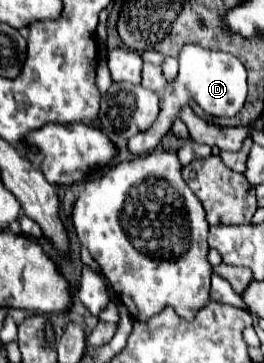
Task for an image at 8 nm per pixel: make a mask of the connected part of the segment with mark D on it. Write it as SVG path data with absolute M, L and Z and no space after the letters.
M184 46L180 52L180 72L178 78L164 88L160 94L160 116L148 128L146 132L136 134L128 140L128 150L132 156L142 156L158 146L158 142L166 136L166 132L172 128L172 122L178 118L178 112L182 106L186 106L190 100L198 102L198 106L212 114L212 116L236 116L238 110L246 102L246 68L242 62L228 54L228 52L216 52L206 50L200 46Z

